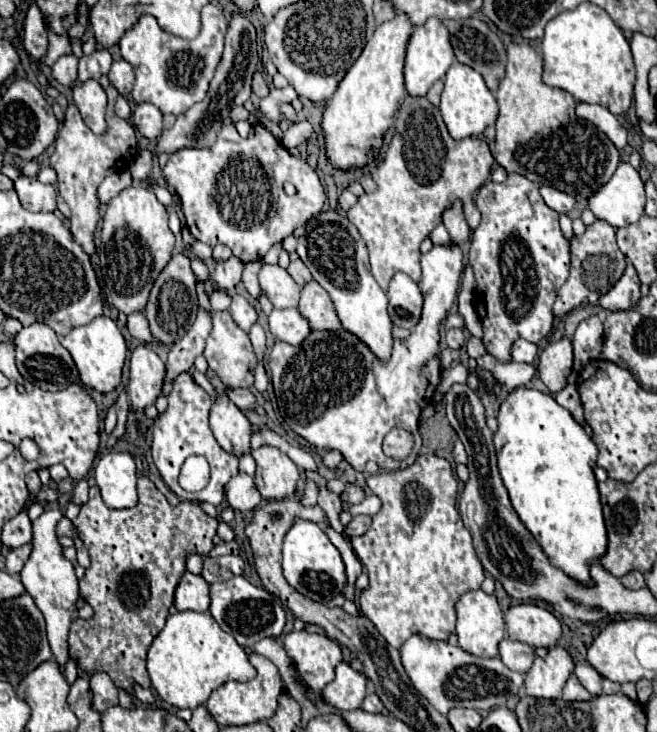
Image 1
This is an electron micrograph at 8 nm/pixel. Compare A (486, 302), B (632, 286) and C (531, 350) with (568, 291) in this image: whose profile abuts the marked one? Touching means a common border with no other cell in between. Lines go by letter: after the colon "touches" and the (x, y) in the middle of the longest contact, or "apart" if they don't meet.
A: touches (564, 283)
B: touches (613, 284)
C: apart

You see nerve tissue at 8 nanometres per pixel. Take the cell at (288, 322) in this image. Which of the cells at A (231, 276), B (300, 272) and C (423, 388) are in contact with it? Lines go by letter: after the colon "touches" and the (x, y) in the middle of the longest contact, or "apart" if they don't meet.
A: apart
B: apart
C: touches (291, 343)

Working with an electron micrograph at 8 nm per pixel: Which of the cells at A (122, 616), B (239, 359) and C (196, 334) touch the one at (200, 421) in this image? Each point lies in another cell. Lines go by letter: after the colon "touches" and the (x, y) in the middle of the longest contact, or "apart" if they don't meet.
A: touches (189, 500)
B: apart
C: touches (175, 378)

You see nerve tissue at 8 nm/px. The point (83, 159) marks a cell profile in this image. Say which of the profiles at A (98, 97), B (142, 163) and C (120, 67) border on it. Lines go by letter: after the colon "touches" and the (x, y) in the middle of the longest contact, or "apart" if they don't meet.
A: touches (104, 116)
B: touches (133, 158)
C: touches (115, 87)

